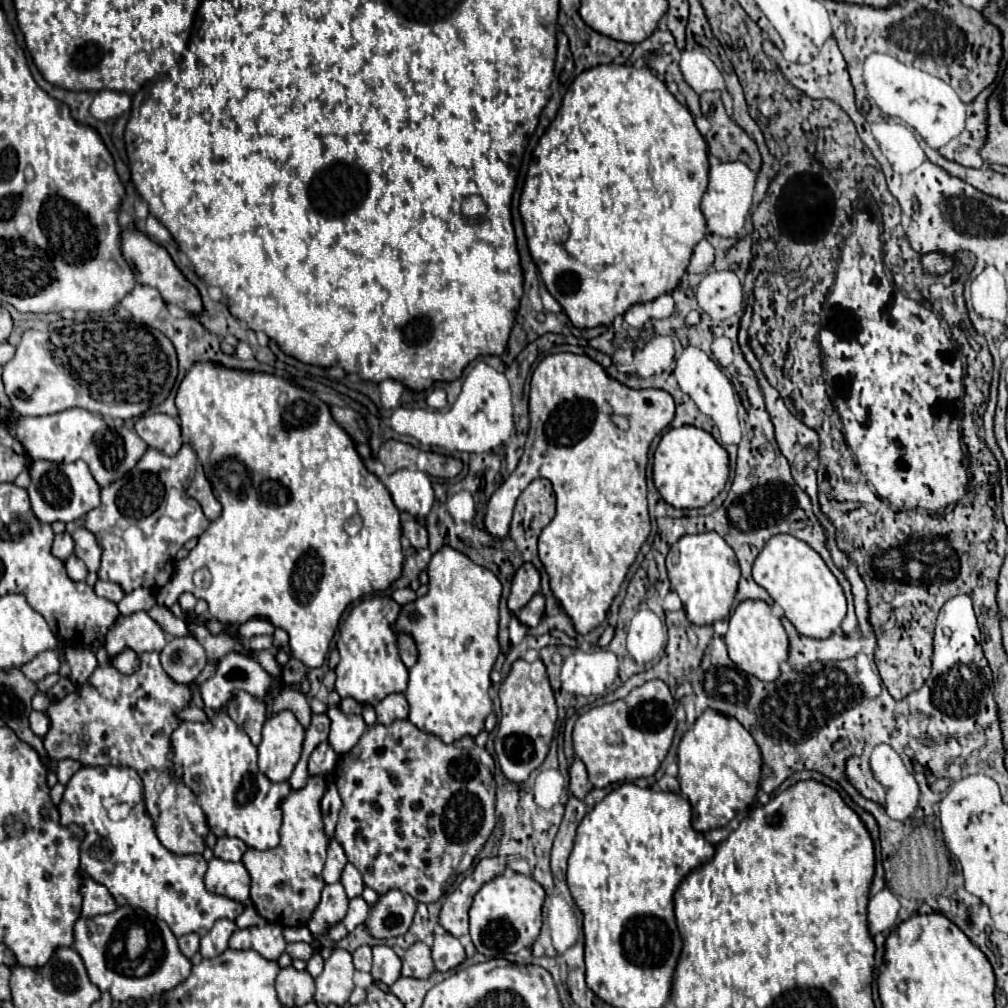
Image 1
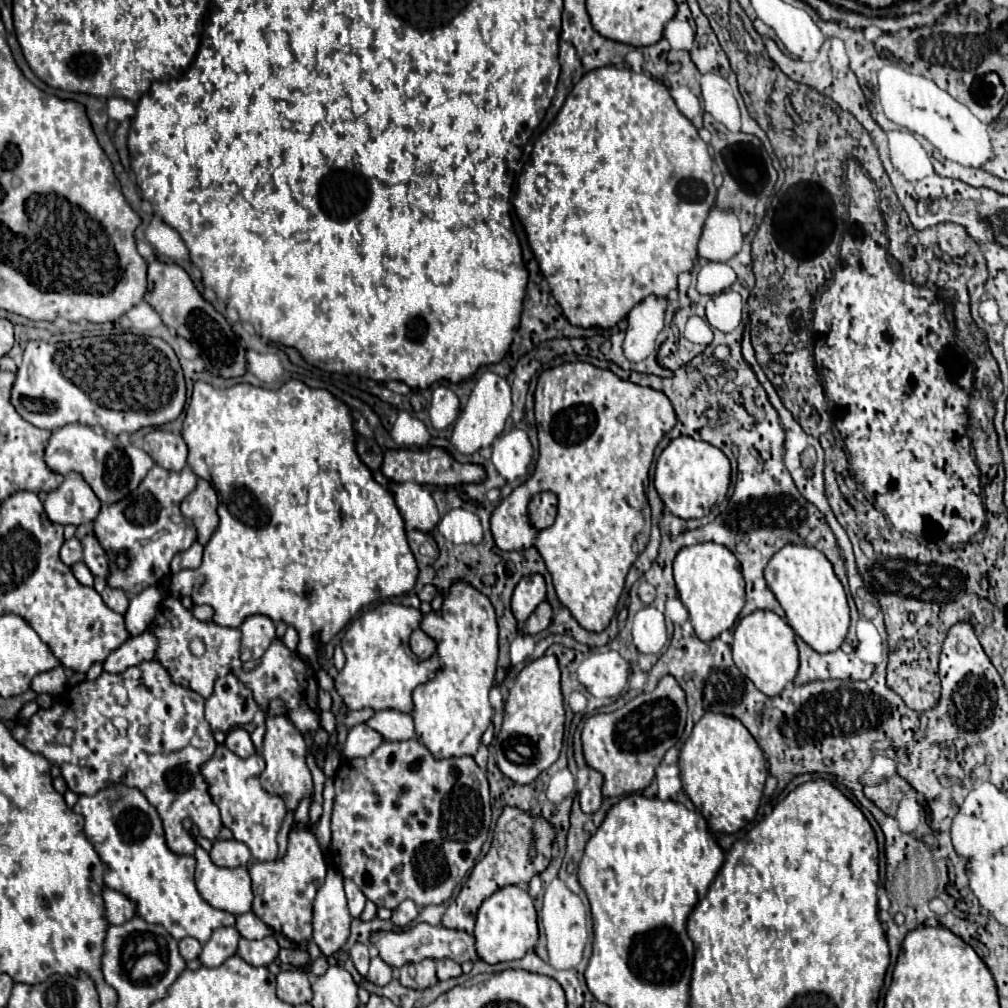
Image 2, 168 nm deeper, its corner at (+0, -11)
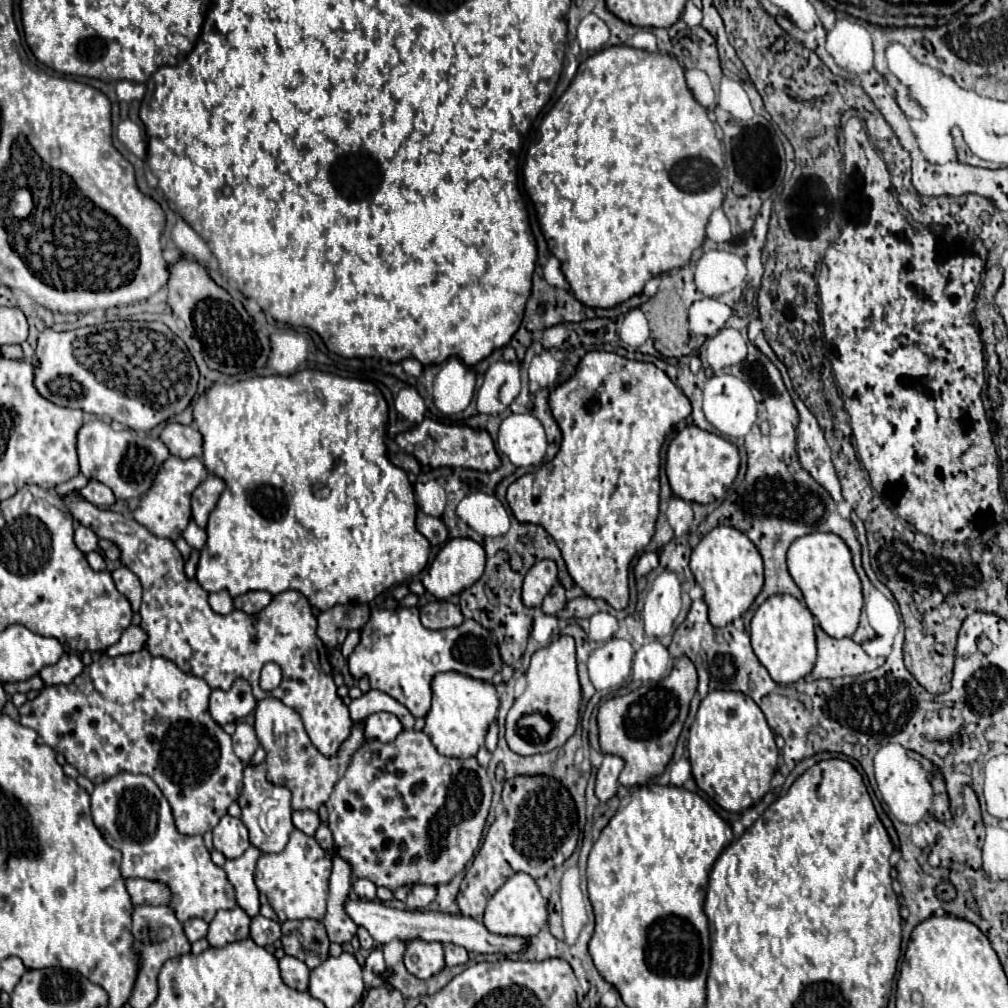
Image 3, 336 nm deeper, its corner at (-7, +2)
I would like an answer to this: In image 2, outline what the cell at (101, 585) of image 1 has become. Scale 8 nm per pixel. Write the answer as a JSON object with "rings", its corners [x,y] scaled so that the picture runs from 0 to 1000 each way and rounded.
{"rings":[[[105,581],[103,587],[101,587],[101,593],[103,593],[103,597],[107,599],[107,603],[111,603],[113,607],[125,609],[129,595],[127,595],[127,589],[123,589],[123,585],[115,585],[115,583]]]}

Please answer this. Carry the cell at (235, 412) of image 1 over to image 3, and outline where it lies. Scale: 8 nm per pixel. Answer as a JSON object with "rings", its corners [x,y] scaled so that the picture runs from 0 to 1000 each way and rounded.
{"rings":[[[301,366],[297,370],[277,374],[249,374],[235,380],[211,380],[193,400],[191,404],[191,422],[201,432],[201,451],[199,457],[205,467],[213,469],[223,477],[223,487],[219,489],[213,505],[207,511],[205,521],[205,539],[197,549],[195,559],[195,576],[197,580],[213,588],[217,584],[225,584],[229,592],[241,590],[245,586],[267,586],[269,590],[277,590],[281,586],[297,586],[301,588],[311,602],[316,606],[328,604],[328,600],[344,600],[344,598],[368,598],[374,590],[388,584],[390,580],[402,578],[410,570],[418,568],[424,563],[426,555],[426,537],[412,525],[412,491],[406,471],[392,463],[384,455],[382,445],[382,424],[384,424],[384,400],[378,388],[370,380],[362,380],[356,376],[344,376],[328,370],[320,370],[314,366]]]}

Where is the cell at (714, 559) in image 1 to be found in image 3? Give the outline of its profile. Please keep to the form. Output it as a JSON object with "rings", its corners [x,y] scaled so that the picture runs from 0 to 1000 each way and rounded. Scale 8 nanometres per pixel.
{"rings":[[[709,523],[703,527],[686,547],[684,563],[689,576],[699,586],[697,594],[703,602],[703,616],[707,622],[719,622],[727,614],[735,612],[757,582],[755,551],[749,541],[727,523]]]}

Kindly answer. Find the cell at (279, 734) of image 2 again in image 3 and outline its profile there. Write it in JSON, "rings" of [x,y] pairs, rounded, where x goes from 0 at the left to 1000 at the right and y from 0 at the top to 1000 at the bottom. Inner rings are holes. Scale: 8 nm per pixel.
{"rings":[[[277,693],[257,695],[257,699],[253,703],[253,725],[255,725],[257,737],[265,745],[263,761],[265,761],[267,775],[273,779],[283,779],[291,787],[291,803],[311,803],[311,805],[314,805],[316,799],[326,793],[332,777],[340,771],[340,767],[348,755],[348,747],[352,747],[352,743],[362,735],[360,717],[352,719],[348,725],[348,731],[340,737],[338,749],[334,749],[330,753],[320,751],[309,737],[309,733],[305,731],[297,707],[293,703],[281,699]],[[277,743],[285,745],[285,755],[279,755],[279,751],[275,749]]]}

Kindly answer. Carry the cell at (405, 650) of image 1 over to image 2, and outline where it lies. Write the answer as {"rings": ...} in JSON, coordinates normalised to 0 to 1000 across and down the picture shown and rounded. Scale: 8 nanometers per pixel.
{"rings":[[[417,623],[409,627],[407,641],[409,641],[411,649],[415,649],[417,653],[425,653],[425,651],[429,651],[433,647],[433,635],[429,635],[427,631],[423,631]]]}

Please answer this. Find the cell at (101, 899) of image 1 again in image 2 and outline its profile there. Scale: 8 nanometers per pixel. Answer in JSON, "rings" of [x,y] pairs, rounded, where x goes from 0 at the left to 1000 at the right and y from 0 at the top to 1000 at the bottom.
{"rings":[[[109,881],[103,883],[103,897],[105,897],[105,913],[109,917],[123,917],[125,913],[135,909],[135,897],[115,883]]]}

